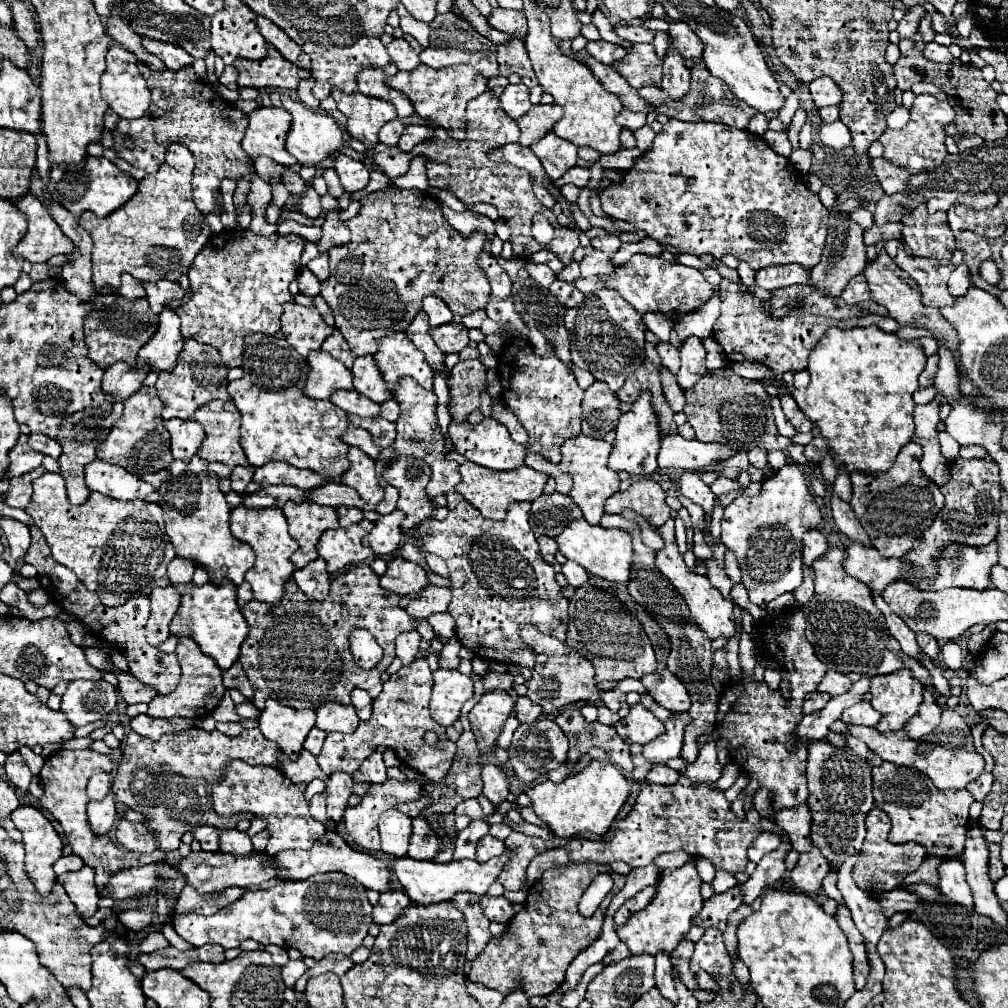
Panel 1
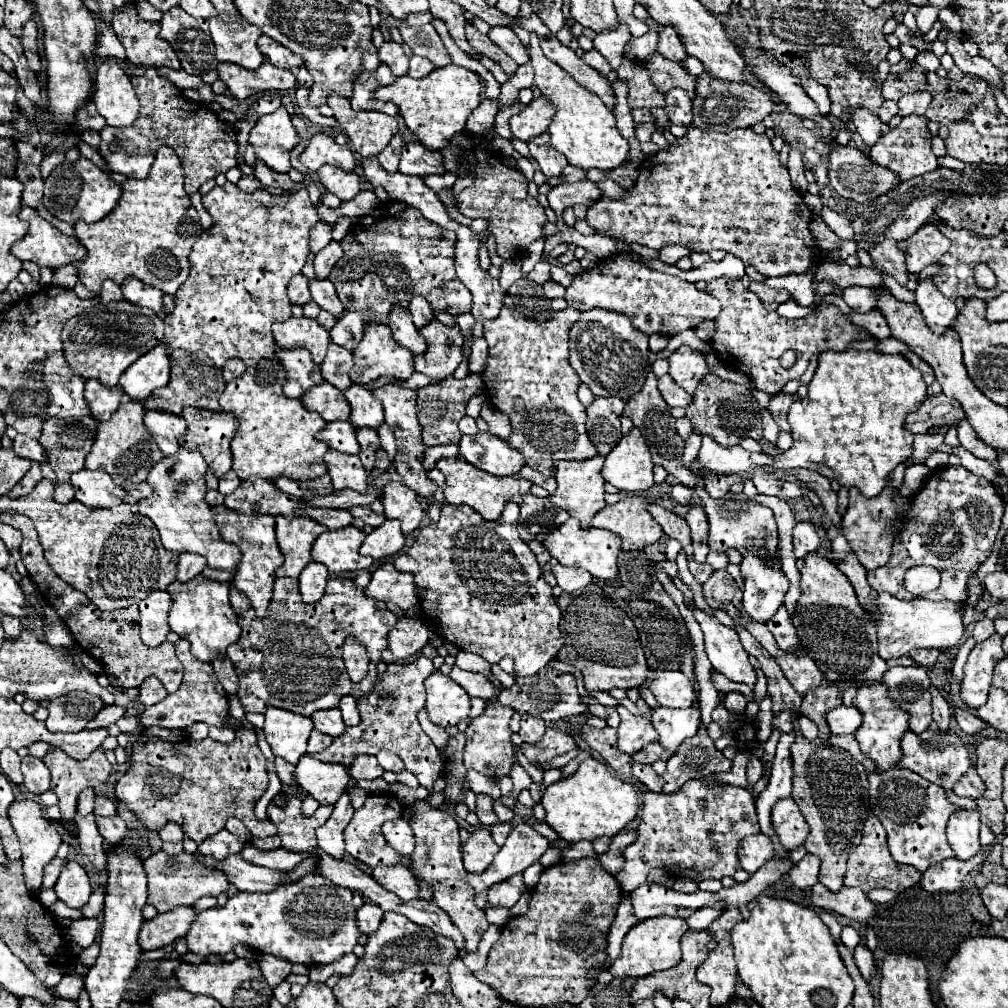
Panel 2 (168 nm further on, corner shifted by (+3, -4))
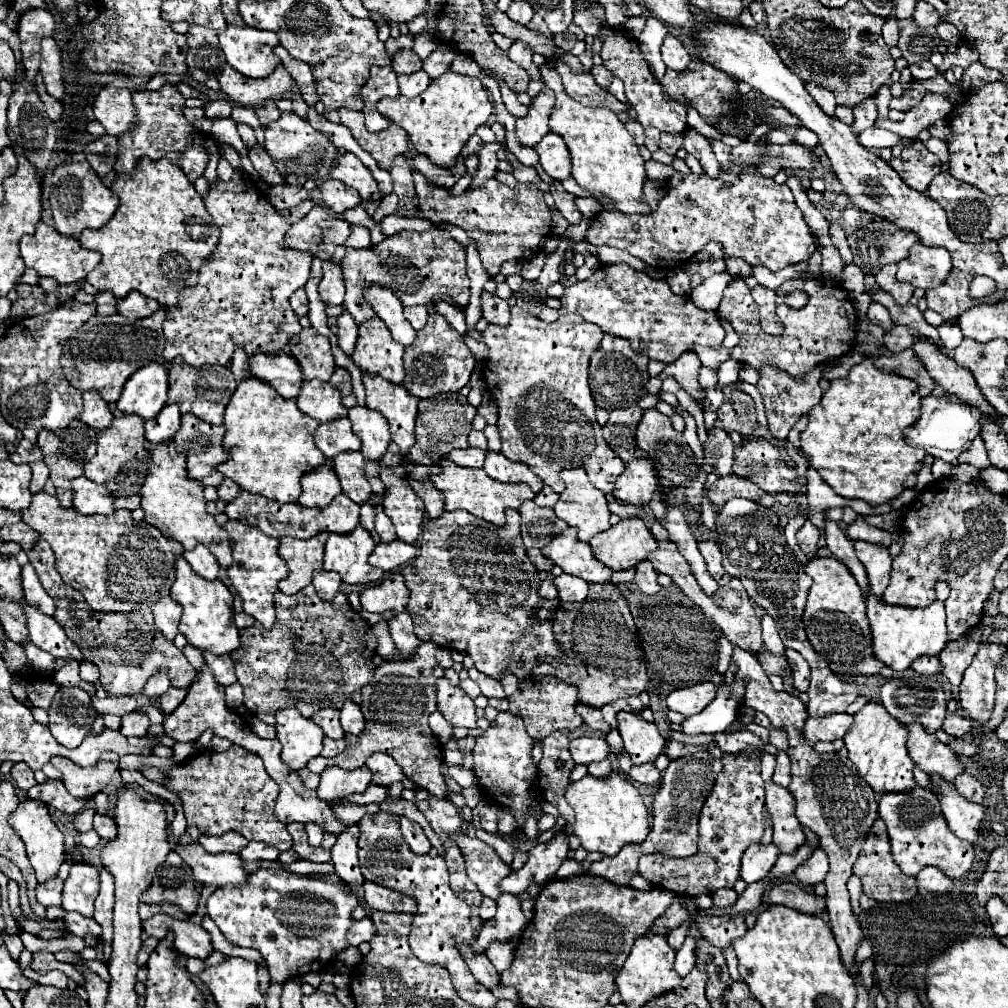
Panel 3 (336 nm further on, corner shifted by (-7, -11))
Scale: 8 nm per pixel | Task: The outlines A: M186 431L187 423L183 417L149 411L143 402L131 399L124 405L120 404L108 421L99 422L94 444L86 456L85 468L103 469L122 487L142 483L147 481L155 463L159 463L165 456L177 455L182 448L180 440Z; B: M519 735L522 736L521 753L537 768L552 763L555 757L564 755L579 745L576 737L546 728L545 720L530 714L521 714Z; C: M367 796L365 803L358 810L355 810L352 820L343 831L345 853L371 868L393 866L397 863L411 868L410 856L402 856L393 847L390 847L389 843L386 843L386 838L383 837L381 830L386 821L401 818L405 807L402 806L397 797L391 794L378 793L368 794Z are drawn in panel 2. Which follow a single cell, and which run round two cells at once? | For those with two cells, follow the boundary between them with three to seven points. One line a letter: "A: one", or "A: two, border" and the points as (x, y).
A: two, border (146, 409), (143, 424), (165, 455)
B: two, border (546, 728), (538, 742), (524, 742)
C: one

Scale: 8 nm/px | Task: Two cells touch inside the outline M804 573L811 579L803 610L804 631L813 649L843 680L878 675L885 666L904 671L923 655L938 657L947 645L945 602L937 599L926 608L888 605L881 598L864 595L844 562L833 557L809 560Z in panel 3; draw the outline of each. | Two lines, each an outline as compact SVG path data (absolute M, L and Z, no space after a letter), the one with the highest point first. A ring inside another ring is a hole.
M815 557L804 566L804 573L811 579L807 588L803 624L808 641L824 658L830 670L849 681L852 677L878 675L884 668L872 650L872 634L867 618L866 598L844 562L836 558Z
M867 595L867 618L872 634L872 650L875 658L884 667L892 668L895 672L906 670L923 655L937 656L947 645L947 627L945 602L936 600L926 608L907 608L891 606L881 598Z

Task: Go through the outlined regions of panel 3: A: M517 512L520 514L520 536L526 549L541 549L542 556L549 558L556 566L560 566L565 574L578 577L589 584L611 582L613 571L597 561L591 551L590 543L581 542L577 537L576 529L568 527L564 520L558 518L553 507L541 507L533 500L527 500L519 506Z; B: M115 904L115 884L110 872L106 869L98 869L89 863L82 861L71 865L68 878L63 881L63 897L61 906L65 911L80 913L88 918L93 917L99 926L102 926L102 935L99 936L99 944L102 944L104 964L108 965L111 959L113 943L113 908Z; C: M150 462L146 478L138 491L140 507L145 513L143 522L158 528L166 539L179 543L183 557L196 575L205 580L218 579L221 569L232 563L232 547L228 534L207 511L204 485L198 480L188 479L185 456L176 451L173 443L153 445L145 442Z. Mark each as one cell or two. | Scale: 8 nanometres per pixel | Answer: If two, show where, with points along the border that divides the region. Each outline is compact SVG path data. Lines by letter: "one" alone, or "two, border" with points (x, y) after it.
A: two, border (568, 527), (554, 536), (540, 548)
B: two, border (99, 872), (98, 892), (94, 901), (93, 916)
C: two, border (183, 551), (191, 549), (198, 544), (205, 545), (216, 558), (221, 568)

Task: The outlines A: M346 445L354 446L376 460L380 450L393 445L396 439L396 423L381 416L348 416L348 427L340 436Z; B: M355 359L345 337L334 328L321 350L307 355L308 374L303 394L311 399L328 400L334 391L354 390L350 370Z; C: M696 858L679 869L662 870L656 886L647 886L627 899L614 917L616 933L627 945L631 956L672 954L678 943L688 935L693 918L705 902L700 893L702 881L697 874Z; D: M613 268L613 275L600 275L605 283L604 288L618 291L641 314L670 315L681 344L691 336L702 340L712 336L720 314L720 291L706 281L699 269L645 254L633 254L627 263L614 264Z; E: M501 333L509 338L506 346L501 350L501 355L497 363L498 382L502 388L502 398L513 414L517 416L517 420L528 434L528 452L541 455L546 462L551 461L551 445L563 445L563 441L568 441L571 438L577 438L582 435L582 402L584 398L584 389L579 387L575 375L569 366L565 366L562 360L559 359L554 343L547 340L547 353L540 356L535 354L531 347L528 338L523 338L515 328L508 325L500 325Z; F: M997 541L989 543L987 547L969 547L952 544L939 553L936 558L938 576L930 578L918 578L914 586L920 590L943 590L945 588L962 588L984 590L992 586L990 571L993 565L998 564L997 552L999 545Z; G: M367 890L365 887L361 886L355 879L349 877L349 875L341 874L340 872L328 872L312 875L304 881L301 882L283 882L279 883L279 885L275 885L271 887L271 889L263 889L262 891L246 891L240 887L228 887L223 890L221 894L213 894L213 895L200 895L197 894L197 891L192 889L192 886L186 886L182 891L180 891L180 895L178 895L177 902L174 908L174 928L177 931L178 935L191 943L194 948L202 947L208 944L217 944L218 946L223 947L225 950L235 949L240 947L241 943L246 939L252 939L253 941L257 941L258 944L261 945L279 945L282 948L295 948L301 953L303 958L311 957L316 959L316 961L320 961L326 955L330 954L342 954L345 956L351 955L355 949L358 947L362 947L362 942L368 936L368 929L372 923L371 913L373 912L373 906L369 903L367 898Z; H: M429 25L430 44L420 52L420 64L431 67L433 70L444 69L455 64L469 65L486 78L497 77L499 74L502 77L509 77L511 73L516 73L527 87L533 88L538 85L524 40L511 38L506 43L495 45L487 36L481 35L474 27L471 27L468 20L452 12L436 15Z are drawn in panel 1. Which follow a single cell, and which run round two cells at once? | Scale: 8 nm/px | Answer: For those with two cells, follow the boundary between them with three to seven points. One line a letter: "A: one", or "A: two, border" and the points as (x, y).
A: two, border (348, 422), (350, 421), (354, 425), (364, 428), (373, 443), (380, 449)
B: two, border (321, 350), (328, 352), (349, 370)
C: two, border (654, 886), (654, 897), (648, 905), (632, 914), (616, 928)
D: two, border (715, 288), (713, 296), (704, 305), (673, 318)
E: one
F: one
G: two, border (246, 892), (243, 892), (235, 900), (210, 915), (198, 913), (174, 914)
H: two, border (496, 45), (495, 58), (500, 73)

